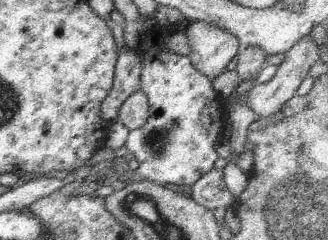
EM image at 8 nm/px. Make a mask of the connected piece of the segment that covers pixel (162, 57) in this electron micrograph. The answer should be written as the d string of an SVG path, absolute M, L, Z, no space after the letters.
M158 23L156 28L145 31L138 46L141 47L139 54L143 64L141 91L149 100L150 116L143 127L129 132L125 151L131 152L133 161L128 169L120 169L120 172L138 170L138 180L154 181L177 189L194 184L214 169L219 158L215 145L225 138L227 113L211 80L193 65L191 58L166 48L168 38L182 30Z

